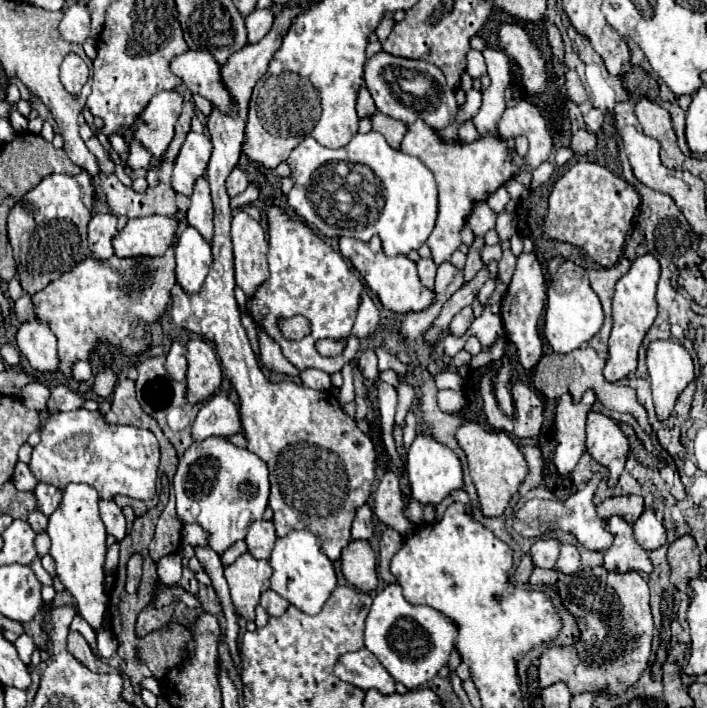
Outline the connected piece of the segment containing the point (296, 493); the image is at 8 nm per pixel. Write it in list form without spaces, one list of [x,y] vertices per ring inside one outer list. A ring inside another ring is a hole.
[[[292,4],[280,10],[280,14],[274,18],[274,26],[270,28],[270,32],[256,44],[246,44],[240,52],[232,54],[226,62],[226,66],[222,66],[222,80],[226,84],[226,88],[230,90],[230,94],[234,96],[234,100],[238,102],[240,110],[238,116],[224,116],[220,110],[214,108],[214,112],[208,118],[208,132],[214,144],[214,152],[208,164],[208,172],[206,178],[210,182],[210,190],[212,190],[212,202],[214,202],[214,242],[212,242],[212,256],[214,256],[214,264],[210,266],[208,278],[204,280],[204,286],[198,294],[184,294],[180,290],[180,286],[176,284],[172,288],[172,320],[174,324],[178,324],[184,330],[196,332],[200,334],[204,340],[214,342],[216,344],[216,352],[220,356],[220,362],[226,370],[226,374],[230,376],[232,386],[236,388],[238,396],[240,396],[240,416],[242,416],[242,428],[244,428],[244,436],[248,440],[248,450],[252,450],[258,458],[262,458],[268,468],[270,468],[270,484],[272,484],[272,492],[270,492],[270,508],[274,510],[274,526],[276,526],[276,536],[286,536],[292,530],[310,530],[312,534],[318,536],[320,540],[320,548],[324,552],[324,556],[328,556],[332,562],[340,558],[340,550],[352,540],[350,538],[350,526],[354,520],[354,512],[358,506],[362,506],[372,492],[372,484],[374,484],[374,466],[376,466],[376,454],[374,454],[374,444],[372,440],[358,430],[356,422],[342,410],[342,404],[336,400],[336,396],[332,396],[330,392],[316,392],[310,390],[306,386],[298,386],[294,382],[268,382],[260,370],[260,364],[250,348],[246,330],[240,324],[240,312],[238,312],[238,304],[234,298],[234,264],[232,264],[232,242],[230,242],[230,220],[232,220],[232,208],[230,208],[230,198],[226,194],[224,188],[224,180],[228,178],[228,174],[232,172],[232,168],[236,166],[240,152],[242,152],[242,142],[244,142],[244,124],[246,124],[246,116],[248,116],[248,102],[252,96],[252,88],[256,86],[256,82],[264,76],[264,72],[268,70],[268,64],[274,56],[274,52],[280,48],[284,32],[288,32],[288,28],[292,26],[292,20],[296,20],[296,16],[304,14],[308,10],[306,4]]]

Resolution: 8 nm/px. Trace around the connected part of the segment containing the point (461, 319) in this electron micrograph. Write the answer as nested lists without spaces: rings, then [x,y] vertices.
[[[470,306],[462,308],[450,322],[450,334],[464,334],[468,330],[468,326],[472,324],[472,320],[474,320],[472,308]]]

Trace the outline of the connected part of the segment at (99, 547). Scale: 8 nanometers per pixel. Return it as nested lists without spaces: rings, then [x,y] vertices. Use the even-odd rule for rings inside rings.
[[[68,484],[64,488],[64,498],[60,502],[60,506],[56,508],[56,512],[50,516],[50,522],[48,522],[48,536],[50,536],[50,556],[54,558],[56,562],[56,572],[58,572],[58,578],[60,582],[66,586],[66,590],[74,596],[76,600],[76,606],[80,610],[80,616],[94,628],[94,630],[102,630],[102,618],[104,618],[104,612],[108,608],[108,594],[106,594],[106,588],[104,588],[104,564],[106,564],[106,528],[104,528],[104,522],[98,514],[98,492],[88,486],[88,484]]]

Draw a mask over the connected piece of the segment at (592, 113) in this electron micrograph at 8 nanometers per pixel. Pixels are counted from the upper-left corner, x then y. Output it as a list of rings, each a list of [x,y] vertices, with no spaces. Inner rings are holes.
[[[590,108],[586,114],[584,114],[584,122],[586,122],[586,128],[590,130],[590,132],[598,132],[600,128],[602,128],[602,122],[604,122],[604,116],[602,116],[602,112],[598,110],[598,108]]]

